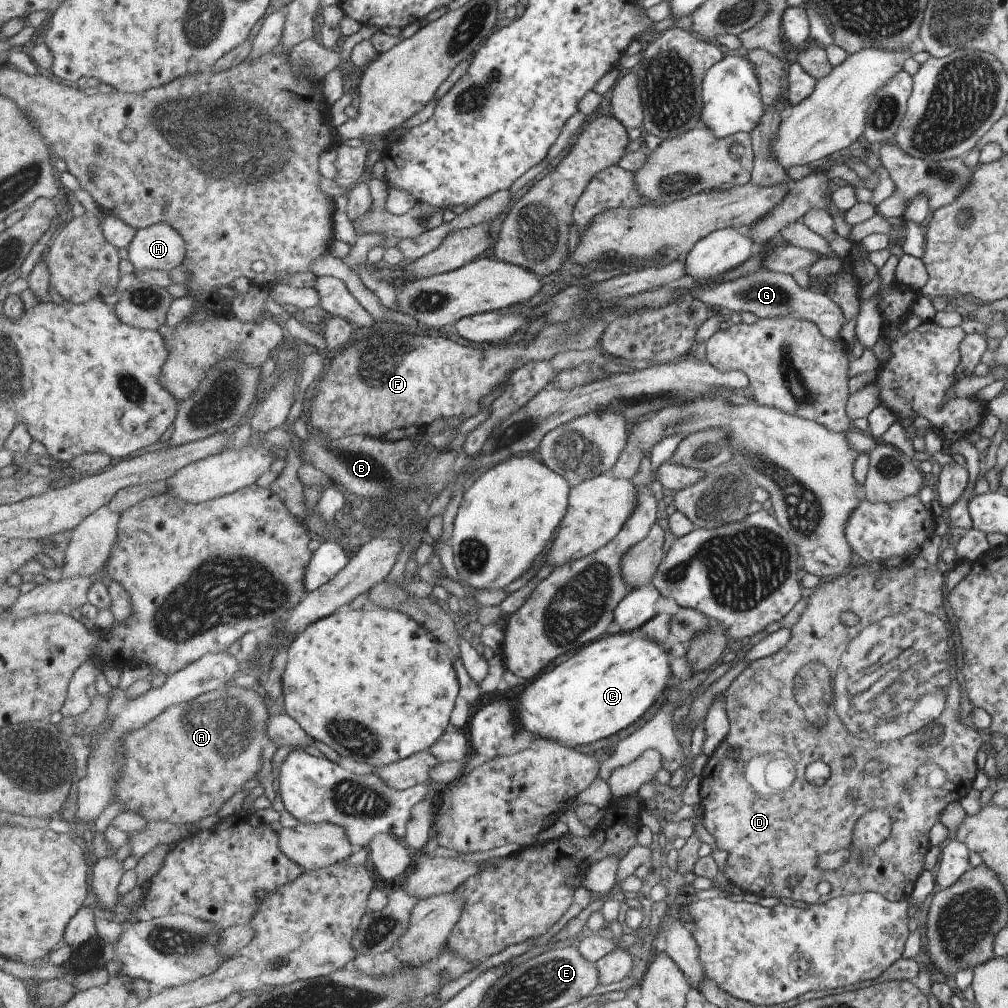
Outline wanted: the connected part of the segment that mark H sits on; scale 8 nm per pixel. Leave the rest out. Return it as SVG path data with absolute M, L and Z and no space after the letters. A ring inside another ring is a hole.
M155 224L151 228L139 229L133 242L128 247L128 260L133 264L134 271L149 272L149 270L173 270L181 266L185 259L185 248L188 248L184 237L172 225Z

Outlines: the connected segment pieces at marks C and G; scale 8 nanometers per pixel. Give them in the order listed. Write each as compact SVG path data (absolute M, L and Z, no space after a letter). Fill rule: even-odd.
M641 628L614 632L603 636L592 644L587 644L579 652L562 659L535 680L526 683L516 695L514 705L519 714L519 726L523 732L533 732L540 738L565 744L567 748L585 746L607 738L631 725L647 711L657 699L665 694L669 680L673 678L670 670L672 656L666 652L666 644L657 644L641 635Z
M758 270L753 272L753 274L739 276L739 278L731 280L731 282L727 281L723 282L723 284L717 284L715 288L709 288L709 290L703 290L703 292L695 292L692 286L688 287L690 283L691 278L685 277L661 287L687 287L687 292L691 297L701 300L705 305L712 305L715 308L725 308L740 313L751 312L759 319L783 318L783 316L785 318L801 318L811 322L811 324L815 324L819 334L824 338L829 338L829 340L837 340L841 327L846 323L843 312L839 310L839 306L831 298L827 298L824 293L818 291L812 292L808 288L799 288L789 273Z

